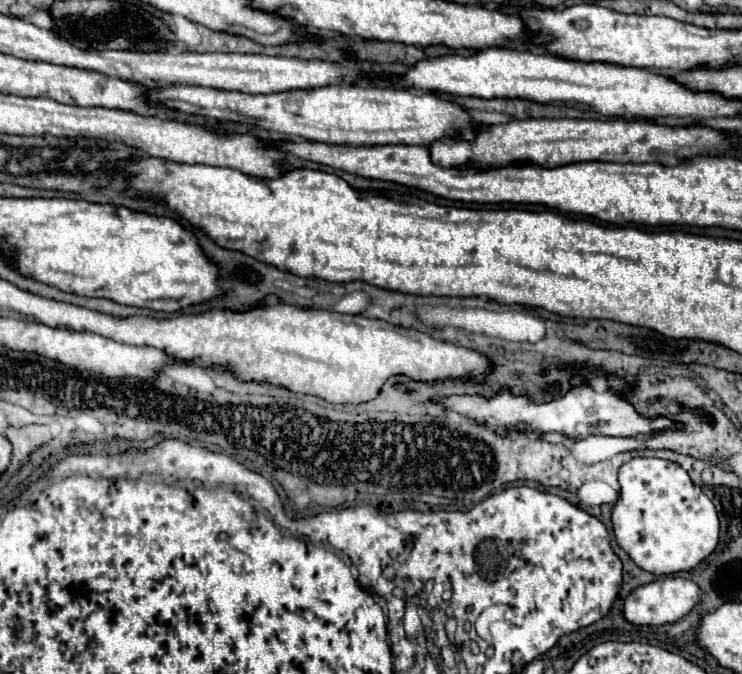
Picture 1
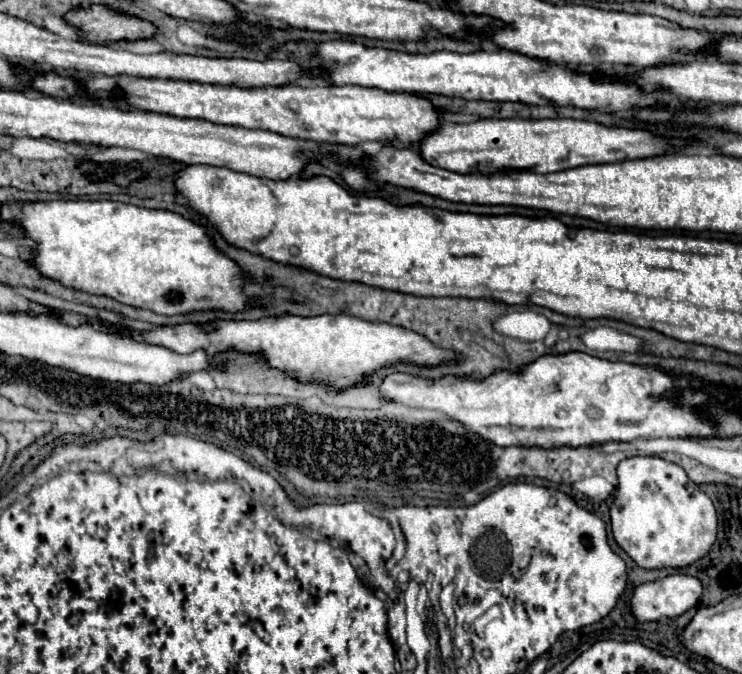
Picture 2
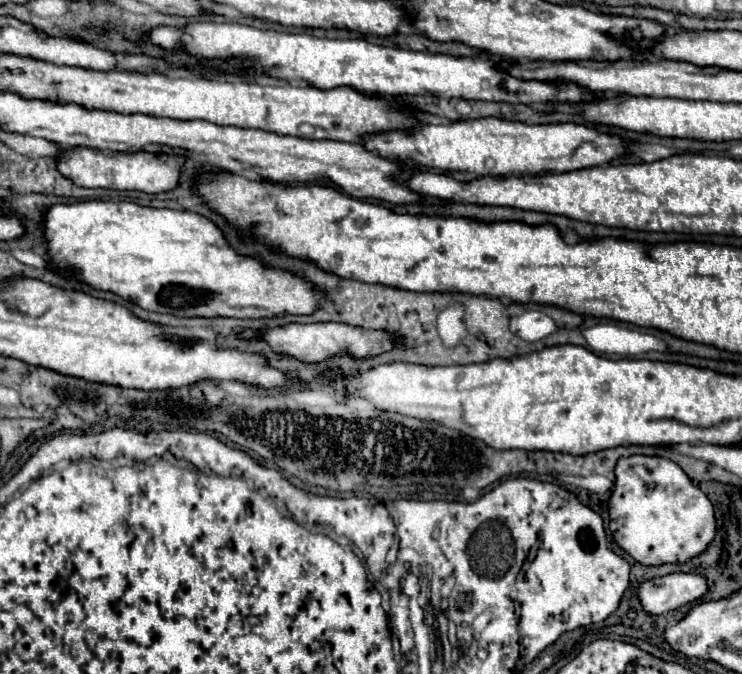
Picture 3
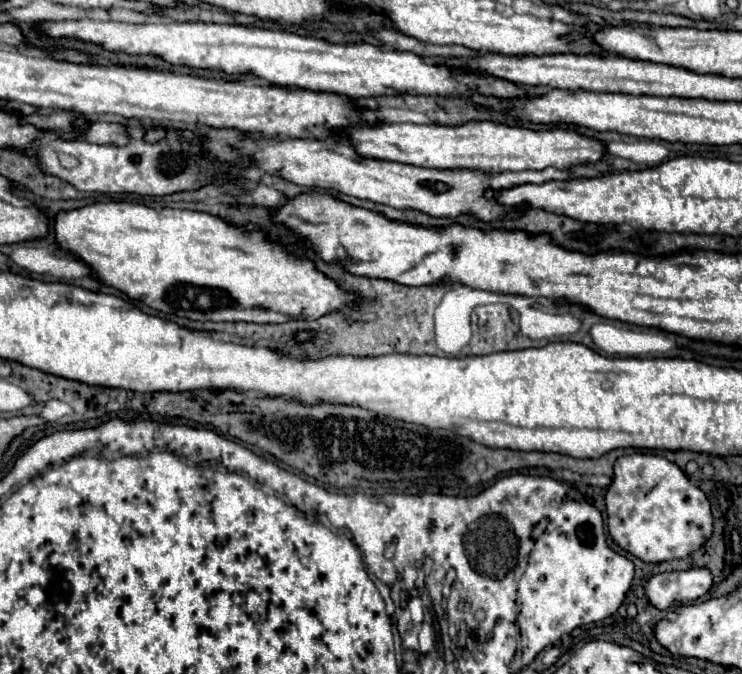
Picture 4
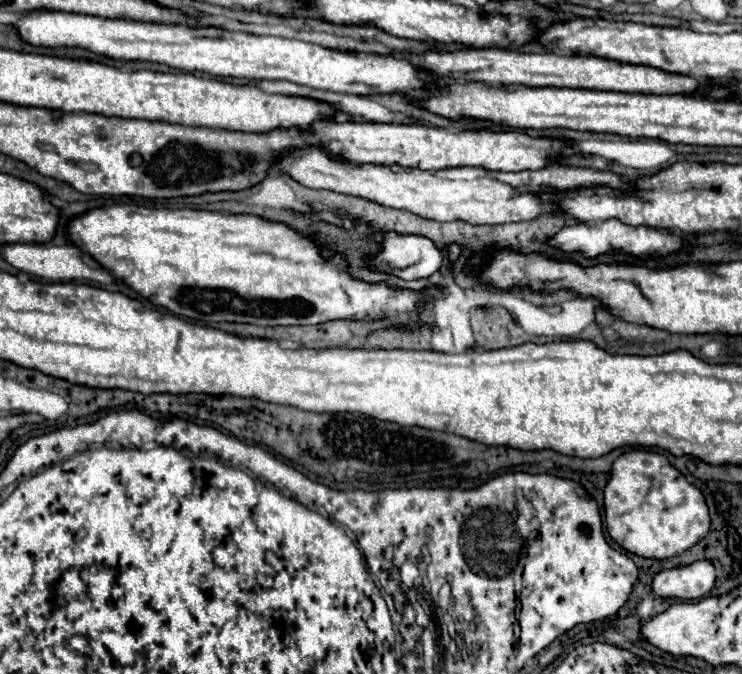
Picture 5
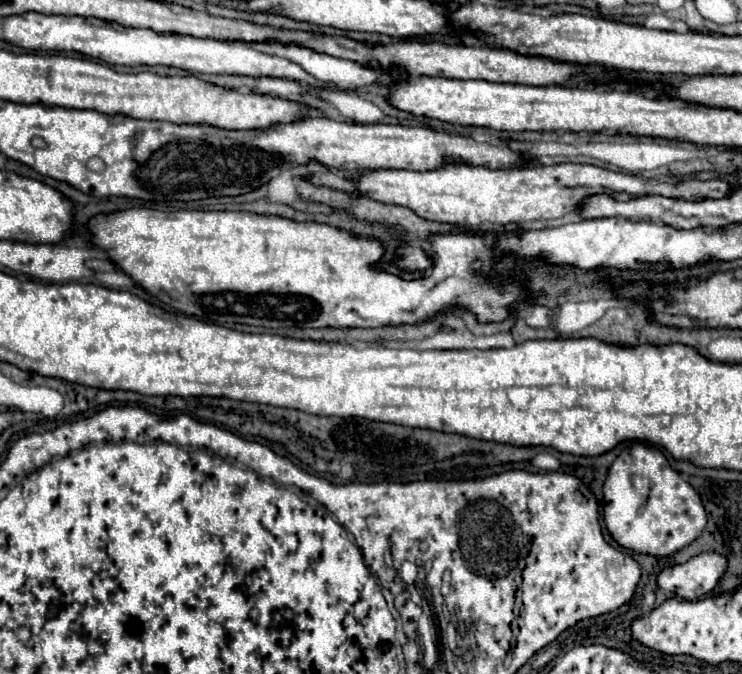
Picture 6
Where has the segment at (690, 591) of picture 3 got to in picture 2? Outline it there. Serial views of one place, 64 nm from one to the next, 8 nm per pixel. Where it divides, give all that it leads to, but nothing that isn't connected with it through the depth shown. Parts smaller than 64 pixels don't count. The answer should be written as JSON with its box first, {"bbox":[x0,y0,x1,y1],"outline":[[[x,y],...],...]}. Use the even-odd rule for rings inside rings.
{"bbox":[630,574,702,622],"outline":[[[672,574],[654,582],[640,584],[630,600],[630,610],[636,622],[658,622],[662,618],[678,618],[696,606],[702,594],[698,578]]]}

